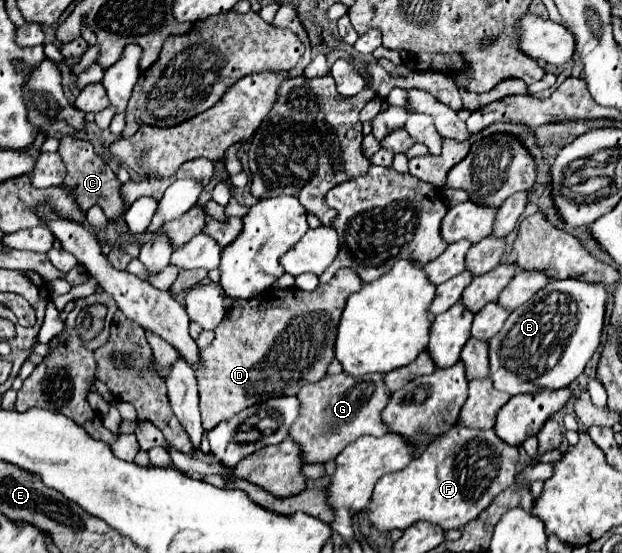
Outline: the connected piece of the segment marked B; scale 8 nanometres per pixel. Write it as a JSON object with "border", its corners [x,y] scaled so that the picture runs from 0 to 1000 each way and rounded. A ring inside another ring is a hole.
{"border":[[[907,505],[907,508],[884,508],[875,523],[868,523],[849,548],[836,552],[830,562],[823,562],[810,584],[810,591],[785,617],[785,649],[788,649],[788,685],[794,693],[794,700],[801,707],[814,707],[817,714],[833,714],[833,711],[862,711],[862,707],[894,707],[904,700],[913,700],[942,664],[942,656],[949,653],[949,646],[958,638],[961,624],[965,624],[965,606],[971,595],[971,566],[974,566],[974,519],[965,512],[942,512],[942,508],[929,508],[929,505]]]}

